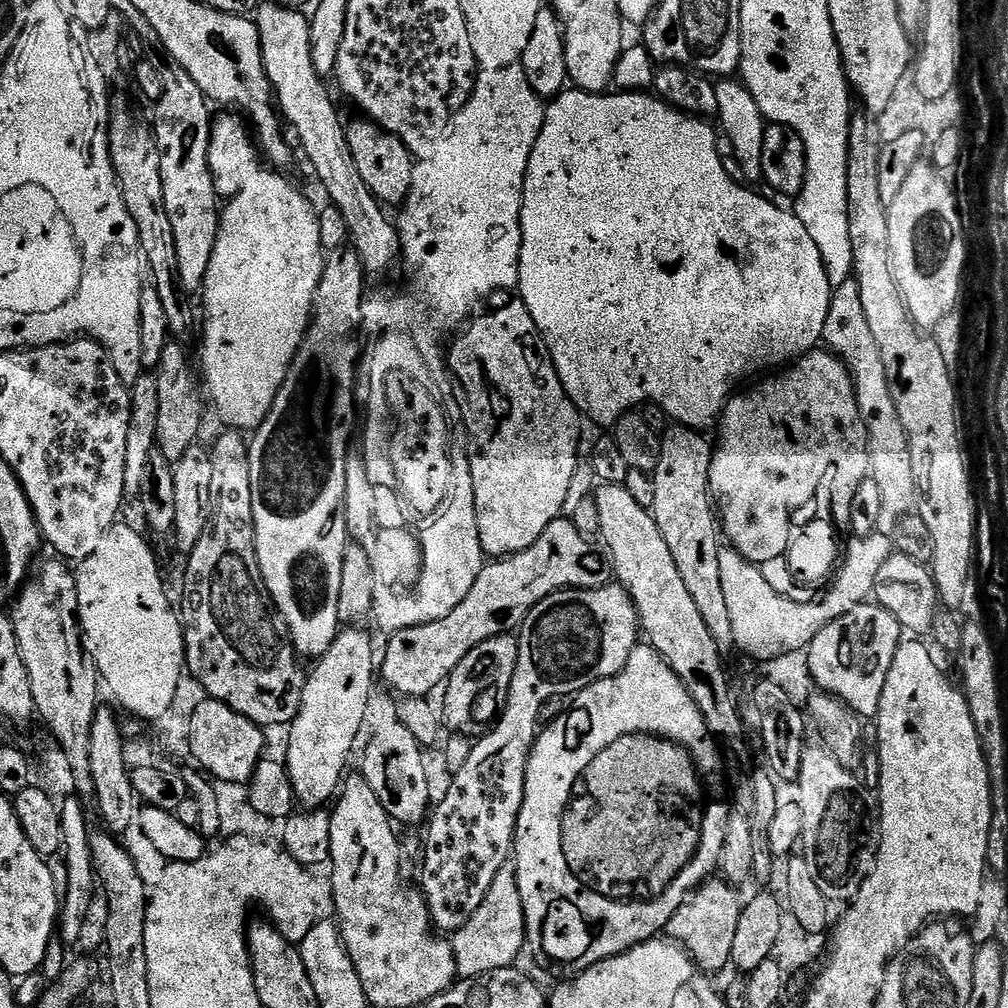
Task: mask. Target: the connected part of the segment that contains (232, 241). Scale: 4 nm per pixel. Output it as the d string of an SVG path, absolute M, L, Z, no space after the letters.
M257 170L245 179L244 185L242 186L242 190L237 196L231 197L227 201L228 205L223 205L221 214L220 214L220 229L218 230L218 234L216 235L216 245L214 246L214 254L210 258L210 270L206 270L206 278L204 279L204 287L202 289L202 297L204 296L204 308L202 304L202 312L206 317L206 323L202 328L202 337L204 336L204 376L203 379L206 381L206 392L210 397L212 395L212 400L216 403L216 408L221 412L222 415L225 416L226 419L229 420L231 427L236 430L249 430L248 428L256 428L260 423L263 422L264 419L268 416L268 411L272 408L272 403L276 400L276 395L280 392L280 387L284 384L284 379L288 376L288 368L289 368L289 376L290 369L293 367L296 353L299 352L301 344L304 343L304 334L308 331L308 325L310 323L310 317L314 311L314 305L316 303L316 291L320 289L320 279L324 277L324 265L326 263L326 251L324 252L324 248L326 249L326 241L320 231L320 217L318 215L317 209L312 209L312 204L307 200L306 197L303 196L302 193L299 192L298 189L295 188L294 185L291 184L290 181L284 177L284 174L281 174L279 171L271 170L272 172L263 172L263 170Z

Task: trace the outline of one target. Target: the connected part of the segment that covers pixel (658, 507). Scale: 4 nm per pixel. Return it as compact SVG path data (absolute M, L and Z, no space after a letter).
M677 424L671 427L668 432L663 433L662 458L652 474L655 494L654 506L650 511L659 532L670 546L671 557L674 558L678 572L682 574L686 590L690 591L694 604L698 606L702 620L706 622L721 657L728 658L728 655L737 651L737 646L730 621L730 610L727 609L726 596L722 589L718 561L722 538L709 486L714 446L697 429Z

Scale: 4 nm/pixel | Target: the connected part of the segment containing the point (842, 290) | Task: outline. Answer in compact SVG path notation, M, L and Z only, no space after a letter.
M855 279L847 280L833 291L823 343L848 365L852 380L856 383L856 401L868 429L870 474L878 482L882 493L882 511L876 531L895 537L900 519L909 515L918 504L914 466L904 423L900 421L900 412L892 397L884 355L880 353L876 335L862 306L862 294Z

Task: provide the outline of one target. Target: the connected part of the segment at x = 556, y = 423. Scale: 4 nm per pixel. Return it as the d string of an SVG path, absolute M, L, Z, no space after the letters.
M513 299L513 304L508 304L505 308L497 310L493 316L480 316L467 325L464 337L452 348L452 353L448 356L448 364L452 367L452 372L456 375L456 388L460 391L460 400L458 399L458 415L474 445L474 454L472 461L472 500L476 505L476 521L480 530L480 541L484 547L485 553L492 558L503 558L512 556L516 552L521 552L529 548L537 538L544 533L546 526L550 522L561 519L563 503L566 500L566 494L570 491L570 482L573 481L575 468L582 461L580 455L580 420L581 413L575 404L566 394L562 386L560 376L556 373L556 367L552 361L552 355L548 353L548 344L541 336L530 310L524 305L523 300Z

